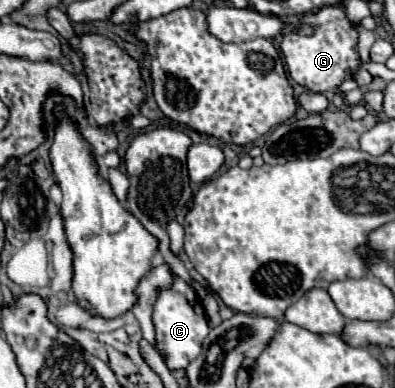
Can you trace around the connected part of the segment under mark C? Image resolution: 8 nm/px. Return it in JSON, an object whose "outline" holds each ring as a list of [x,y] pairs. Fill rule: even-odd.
{"outline":[[[178,276],[174,280],[172,288],[162,290],[158,296],[158,302],[154,306],[154,326],[156,326],[158,348],[168,354],[168,358],[166,358],[168,368],[186,368],[202,352],[202,340],[210,332],[202,300]]]}

